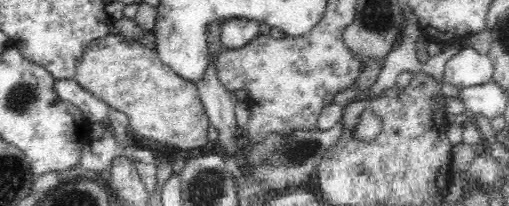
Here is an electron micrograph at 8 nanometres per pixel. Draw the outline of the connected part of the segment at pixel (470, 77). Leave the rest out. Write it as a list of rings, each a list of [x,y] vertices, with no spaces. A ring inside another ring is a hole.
[[[465,44],[445,66],[444,80],[459,89],[492,83],[493,79],[492,60]]]

